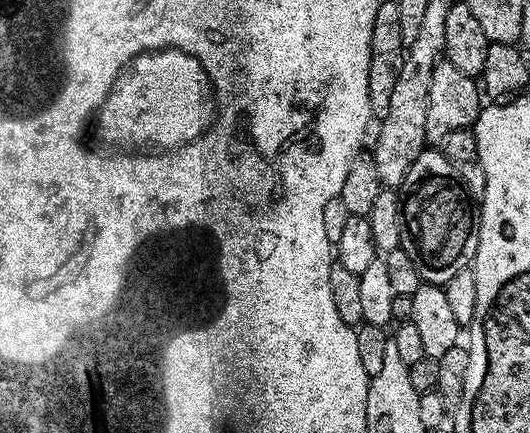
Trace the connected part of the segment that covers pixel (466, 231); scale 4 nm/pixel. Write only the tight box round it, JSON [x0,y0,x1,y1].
[400,150,480,284]

